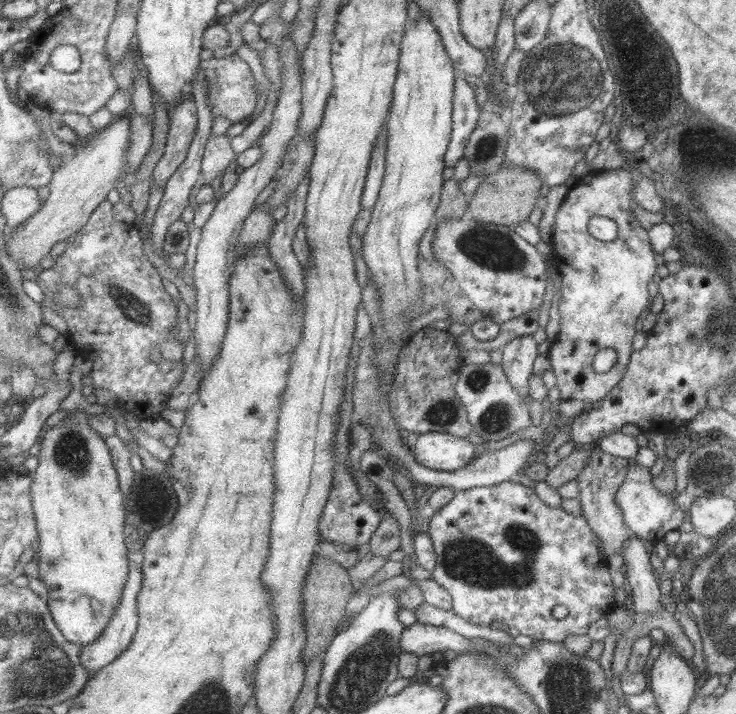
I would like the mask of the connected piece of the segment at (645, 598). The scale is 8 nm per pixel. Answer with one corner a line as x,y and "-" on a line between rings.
631,534
632,538
628,538
624,546
619,550
623,558
624,576
626,585
629,589
630,598
633,600
634,610
639,613
653,613
654,611
663,610
664,606
660,603
660,588
658,573
655,572
656,559
653,552
653,545
650,542
642,540

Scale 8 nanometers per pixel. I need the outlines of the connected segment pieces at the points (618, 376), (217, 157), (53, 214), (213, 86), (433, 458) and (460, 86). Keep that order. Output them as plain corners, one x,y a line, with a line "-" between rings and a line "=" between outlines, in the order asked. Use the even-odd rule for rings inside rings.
625,165
617,169
594,170
577,179
566,195
562,206
552,217
555,225
551,232
550,246
554,251
552,264
563,278
559,315
561,331
549,347
551,369
556,378
556,387
564,401
580,400
595,403
603,400
610,390
622,380
631,359
632,338
636,334
636,320
651,304
648,283
656,274
655,256
657,252
651,245
649,231
644,229
632,212
632,190
636,183
632,181
632,172
-
596,216
610,218
617,222
618,238
612,242
602,242
594,238
586,228
-
604,348
613,348
617,352
616,362
605,373
597,373
593,367
596,353
=
230,133
212,135
205,159
202,160
202,177
205,184
214,184
216,178
222,178
224,172
232,166
232,162
239,158
234,151
=
124,115
117,118
112,126
109,126
104,132
97,133
80,148
78,156
75,159
67,161
58,173
53,177
50,194
46,197
45,205
29,221
20,225
10,238
8,250
11,251
11,257
19,262
22,269
32,270
35,266
42,264
42,260
50,257
50,252
58,242
67,241
75,234
78,234
90,221
92,215
107,201
107,196
116,187
118,180
124,172
128,151
131,145
132,134
132,116
=
236,54
226,58
215,58
207,55
204,58
204,74
210,82
209,104
214,111
215,118
228,118
232,124
246,122
258,108
258,99
262,93
255,86
258,84
252,68
246,60
242,60
=
437,431
427,434
422,434
416,445
416,458
418,463
430,469
438,471
456,472
456,470
464,469
474,460
474,450
476,446
467,438
460,439
454,434
448,434
443,431
=
460,77
455,86
455,132
447,154
449,167
456,166
462,154
465,154
464,146
476,128
478,116
481,115
480,109
474,100
474,90

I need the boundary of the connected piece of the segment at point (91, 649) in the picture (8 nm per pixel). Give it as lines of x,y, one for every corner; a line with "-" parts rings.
134,563
131,566
131,579
129,580
125,595
112,621
112,624
106,629
106,632
96,642
84,645
83,648
83,663
87,666
88,671
98,674
103,668
110,666
116,662
135,641
136,635
139,632
140,611
139,611
139,592
143,589
144,581
146,581
146,574
143,571
143,563
138,566

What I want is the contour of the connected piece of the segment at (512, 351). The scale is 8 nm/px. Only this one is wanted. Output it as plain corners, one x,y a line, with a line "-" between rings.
531,335
517,336
501,348
503,370
506,371
514,391
529,399
529,380
533,375
533,364
539,355
537,342

